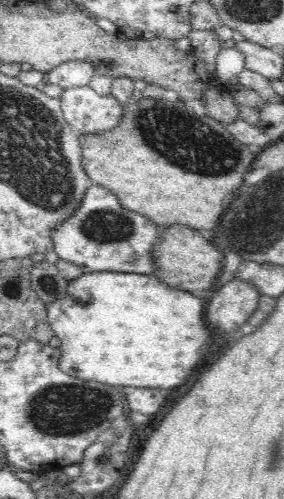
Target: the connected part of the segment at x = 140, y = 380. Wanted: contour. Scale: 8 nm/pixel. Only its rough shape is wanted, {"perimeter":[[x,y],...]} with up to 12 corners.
{"perimeter":[[98,271],[45,305],[62,372],[176,388],[213,342],[207,299]]}

